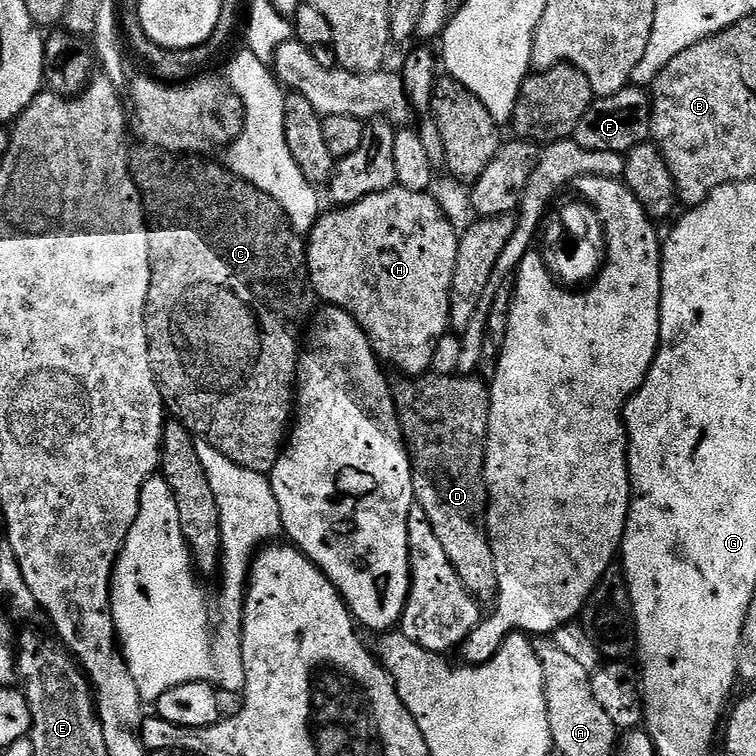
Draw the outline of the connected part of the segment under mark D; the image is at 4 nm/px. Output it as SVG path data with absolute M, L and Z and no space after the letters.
M428 374L423 377L424 412L420 412L420 383L416 378L400 378L390 388L392 401L396 404L396 419L400 433L404 435L407 459L412 462L412 491L415 503L426 510L426 518L438 534L438 542L446 549L446 558L458 570L458 578L477 601L495 601L500 583L498 582L498 562L494 558L492 540L488 536L488 481L484 478L484 457L488 442L488 423L492 393L489 385L476 380L475 375L438 376Z

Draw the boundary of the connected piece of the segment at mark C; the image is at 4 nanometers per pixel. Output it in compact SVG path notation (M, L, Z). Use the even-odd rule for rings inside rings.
M142 144L129 153L130 174L134 178L137 190L140 191L140 202L144 206L144 215L148 221L148 237L150 238L150 266L152 277L150 278L150 294L144 307L144 321L146 322L146 334L148 335L148 349L150 350L150 362L156 375L156 382L160 385L160 393L164 399L164 407L173 417L178 418L179 423L188 427L193 437L205 440L221 451L224 457L232 460L238 466L249 468L255 472L265 474L272 473L281 458L282 449L286 444L286 437L290 432L290 425L294 420L294 401L298 396L298 369L300 367L300 354L302 351L302 337L313 319L318 308L318 297L312 289L312 279L308 273L308 250L306 240L301 233L294 230L286 210L270 198L258 186L243 180L236 175L231 168L223 163L212 165L206 174L206 187L204 187L204 202L196 204L190 198L195 196L193 188L204 180L204 172L200 169L201 160L196 156L184 154L184 162L170 162L162 164L158 168L158 182L150 178L148 162L152 158L152 147Z

